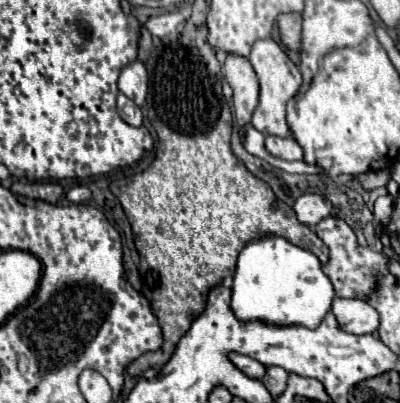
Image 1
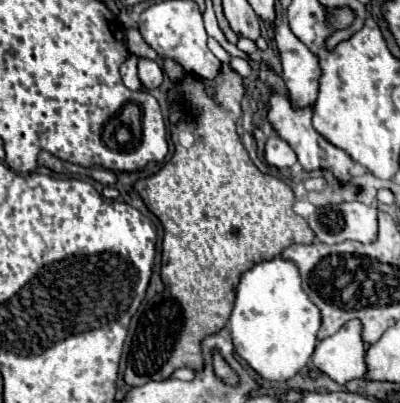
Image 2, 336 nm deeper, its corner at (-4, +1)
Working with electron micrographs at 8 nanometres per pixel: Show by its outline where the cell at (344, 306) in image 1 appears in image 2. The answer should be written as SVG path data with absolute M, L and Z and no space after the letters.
M350 319L338 333L322 339L314 351L314 367L344 385L350 379L364 378L364 341L360 319Z

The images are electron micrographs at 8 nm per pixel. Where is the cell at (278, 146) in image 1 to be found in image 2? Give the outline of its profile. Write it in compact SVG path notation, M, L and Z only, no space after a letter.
M270 137L266 141L266 149L264 149L266 161L278 169L284 167L292 167L296 163L296 153L292 151L292 147L288 143L284 143L280 137Z

